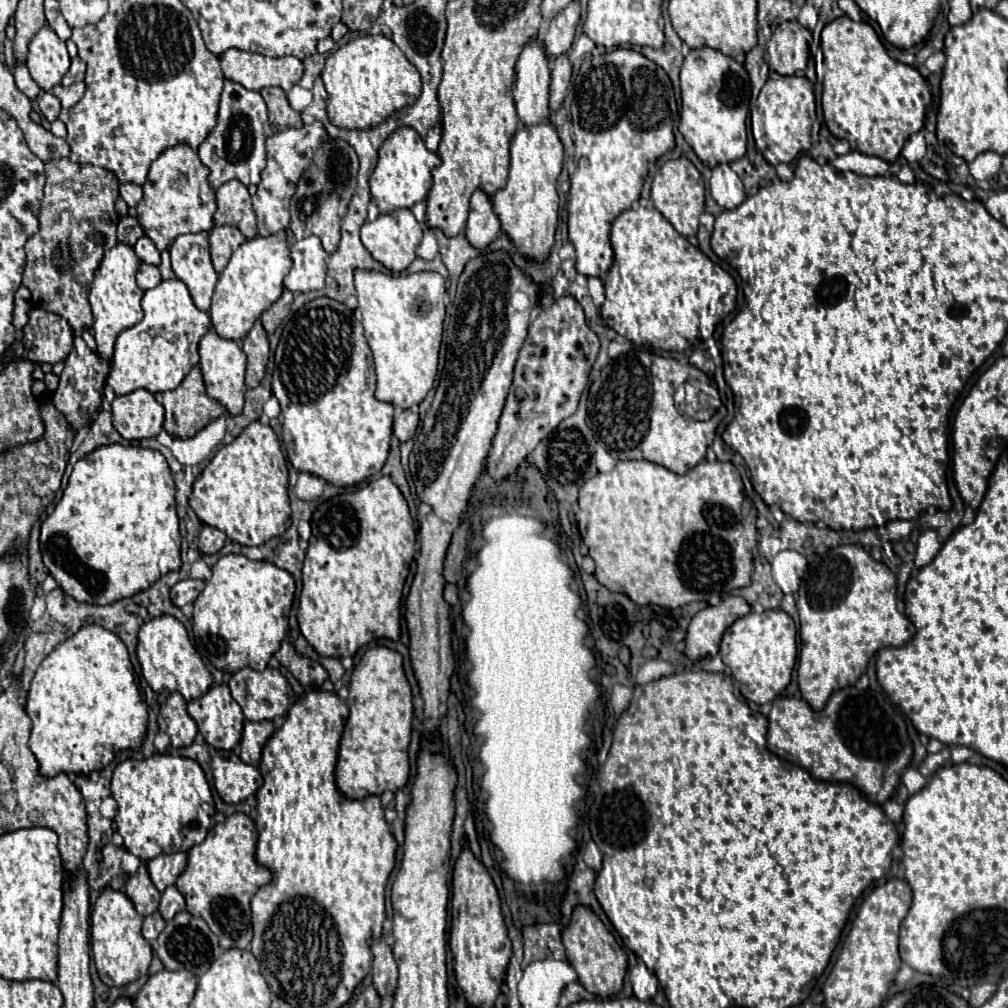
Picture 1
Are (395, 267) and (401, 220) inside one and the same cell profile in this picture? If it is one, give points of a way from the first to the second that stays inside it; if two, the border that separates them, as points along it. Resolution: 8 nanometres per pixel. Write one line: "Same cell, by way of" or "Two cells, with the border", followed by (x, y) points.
Same cell, by way of (410, 255), (405, 245)

